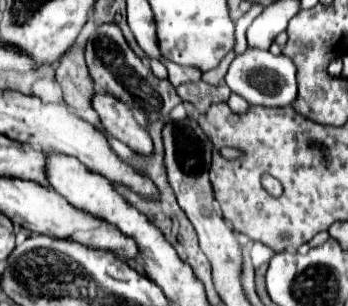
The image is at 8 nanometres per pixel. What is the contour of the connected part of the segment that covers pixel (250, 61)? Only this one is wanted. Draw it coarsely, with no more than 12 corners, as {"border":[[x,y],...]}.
{"border":[[248,49],[226,85],[250,105],[296,99],[296,65],[286,55]]}

